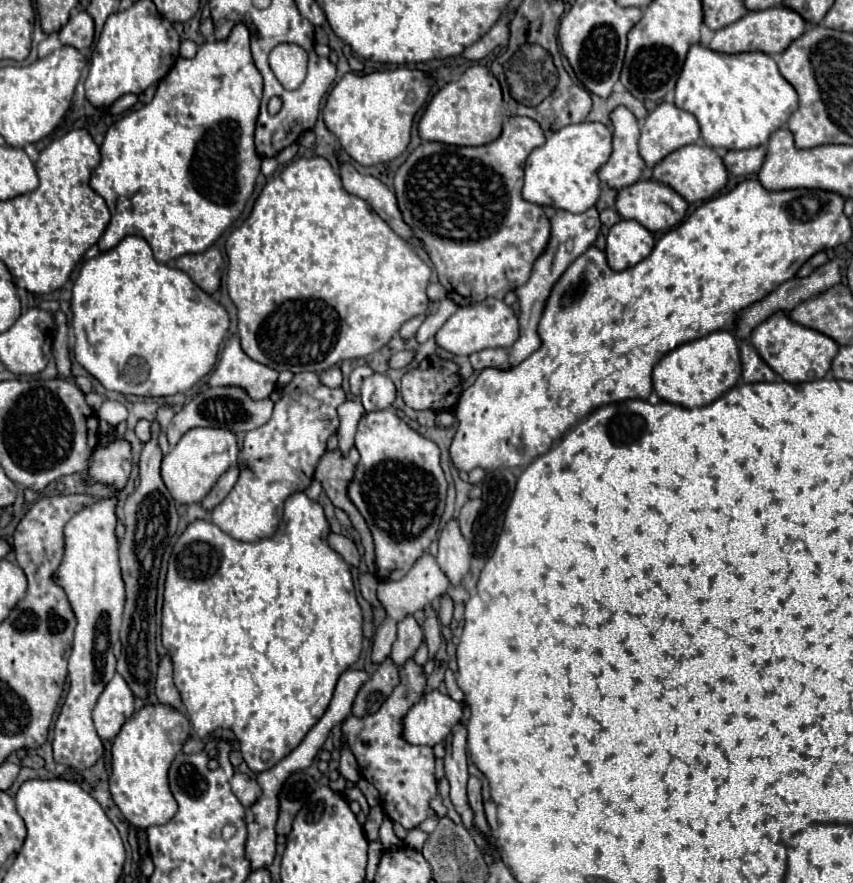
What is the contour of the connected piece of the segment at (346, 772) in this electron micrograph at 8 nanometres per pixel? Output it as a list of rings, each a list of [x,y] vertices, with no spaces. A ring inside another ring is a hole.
[[[347,749],[341,751],[341,763],[339,763],[339,771],[341,775],[347,779],[347,781],[353,781],[355,785],[359,783],[359,771],[357,771],[357,763],[355,763],[355,757],[353,753],[349,753]]]

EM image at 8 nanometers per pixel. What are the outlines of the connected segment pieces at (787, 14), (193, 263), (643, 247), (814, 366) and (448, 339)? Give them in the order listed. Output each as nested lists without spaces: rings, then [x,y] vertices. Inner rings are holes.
[[[785,5],[763,9],[763,11],[749,11],[735,23],[727,25],[725,29],[719,29],[713,37],[713,41],[709,43],[709,47],[713,51],[721,51],[721,53],[761,51],[767,55],[775,55],[775,53],[783,53],[797,37],[801,37],[805,27],[807,27],[807,21],[797,11],[793,11],[791,7],[785,7]]]
[[[213,245],[203,253],[183,255],[177,261],[177,267],[185,271],[205,293],[217,291],[223,273],[223,257],[219,249]]]
[[[621,219],[609,229],[605,255],[613,271],[625,271],[639,261],[643,261],[655,245],[651,231],[647,231],[637,221]]]
[[[775,313],[751,333],[751,343],[761,355],[761,359],[787,383],[805,383],[823,379],[825,373],[831,369],[831,361],[837,355],[837,343],[823,333],[813,329],[805,329],[793,323],[787,313]]]
[[[485,299],[477,305],[467,305],[459,307],[447,321],[445,325],[435,333],[435,341],[439,347],[451,351],[453,355],[471,355],[481,349],[489,347],[509,347],[517,341],[519,337],[519,321],[515,311],[499,299]]]

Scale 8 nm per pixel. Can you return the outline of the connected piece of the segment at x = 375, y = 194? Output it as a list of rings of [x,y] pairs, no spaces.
[[[339,161],[339,175],[343,181],[343,187],[347,193],[357,195],[361,199],[365,199],[373,211],[399,235],[399,237],[409,237],[415,243],[419,243],[413,237],[413,231],[409,229],[409,225],[405,225],[401,211],[397,209],[397,201],[393,191],[389,191],[379,179],[371,177],[371,175],[361,175],[355,171],[355,167],[351,163]]]

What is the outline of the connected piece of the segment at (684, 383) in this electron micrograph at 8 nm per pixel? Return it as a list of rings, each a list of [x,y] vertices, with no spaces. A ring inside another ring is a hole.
[[[713,331],[701,339],[689,341],[673,351],[669,351],[653,369],[653,389],[659,399],[683,405],[683,407],[703,407],[713,403],[721,393],[737,385],[741,377],[739,347],[729,331]]]

